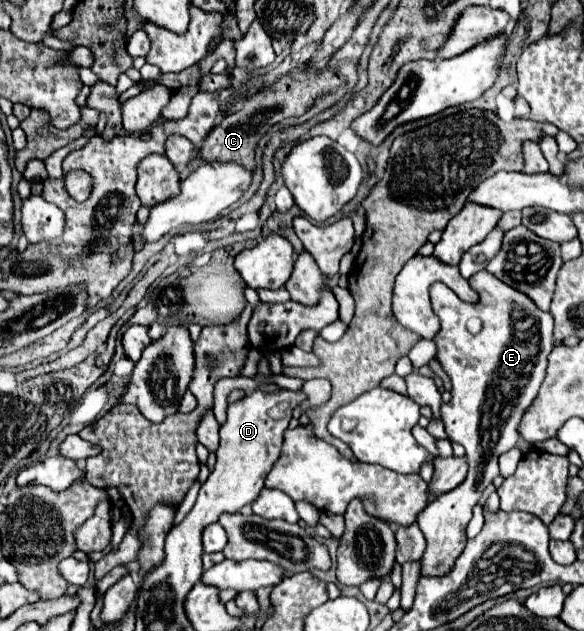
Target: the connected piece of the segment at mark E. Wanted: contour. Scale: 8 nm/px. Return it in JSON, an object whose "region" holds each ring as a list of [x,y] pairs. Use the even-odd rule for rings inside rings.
{"region":[[[488,270],[476,272],[468,282],[478,292],[476,304],[462,302],[442,282],[430,286],[432,310],[442,324],[434,338],[436,360],[452,380],[452,398],[448,404],[442,404],[440,414],[450,442],[458,442],[466,448],[468,474],[464,484],[434,498],[418,516],[418,526],[428,540],[422,556],[424,576],[446,574],[464,550],[466,524],[472,518],[472,508],[478,504],[486,486],[500,474],[500,454],[518,444],[518,422],[538,394],[546,374],[546,358],[554,344],[552,314],[540,310],[534,300],[504,284]],[[474,316],[482,320],[482,330],[476,334],[466,326]],[[526,318],[530,318],[530,330],[520,332],[516,324]]]}

